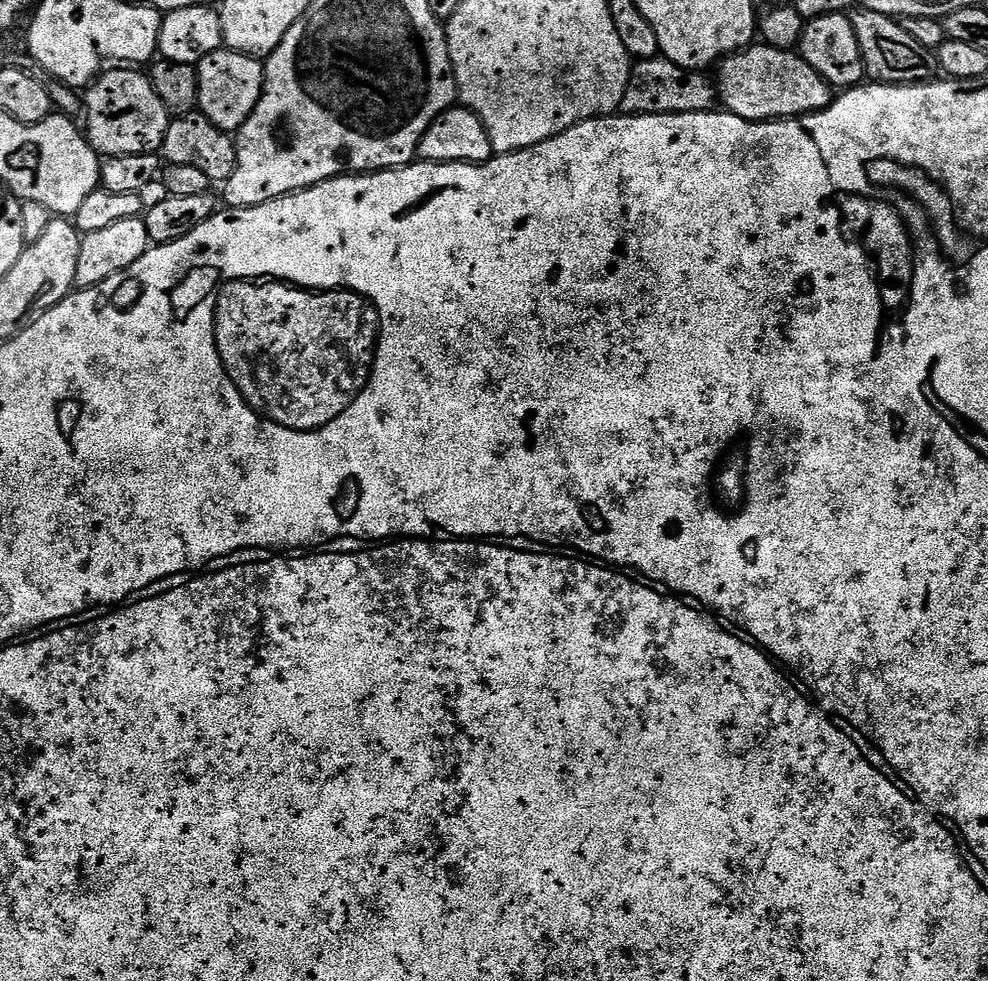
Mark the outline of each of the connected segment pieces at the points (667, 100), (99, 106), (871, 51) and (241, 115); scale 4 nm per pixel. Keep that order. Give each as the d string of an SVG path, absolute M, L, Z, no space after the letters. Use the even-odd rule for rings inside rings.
M663 58L641 60L633 67L620 108L625 113L638 116L661 116L667 112L711 112L717 103L718 92L713 81L711 84L704 76L707 75Z
M116 66L113 68L116 68L113 72L106 73L107 71L105 71L87 89L86 95L83 97L82 120L88 123L88 128L86 127L88 143L92 145L97 154L104 158L125 156L126 154L146 154L147 152L159 153L164 147L166 130L170 123L170 113L167 106L162 102L162 98L158 98L151 79L145 73L144 76L140 73L143 71L132 66Z
M867 10L851 13L854 34L858 34L858 46L862 46L865 73L873 81L882 84L926 84L937 79L940 61L931 48L914 42L906 30L891 16L883 16Z
M220 47L214 54L206 54L196 69L198 82L200 83L199 111L204 113L214 126L229 134L239 132L241 126L250 118L254 106L258 106L261 94L264 93L264 64L257 57L247 56L241 52L234 52L230 48Z

